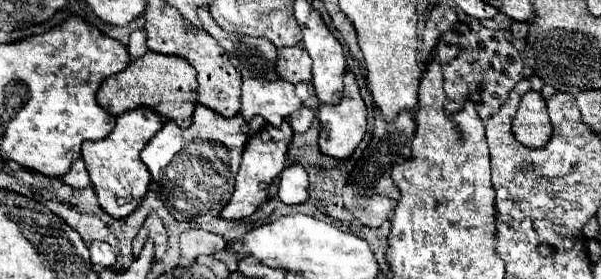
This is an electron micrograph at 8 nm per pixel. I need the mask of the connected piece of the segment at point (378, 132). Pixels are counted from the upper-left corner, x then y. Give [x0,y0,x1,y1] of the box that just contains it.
[343,109,415,227]

